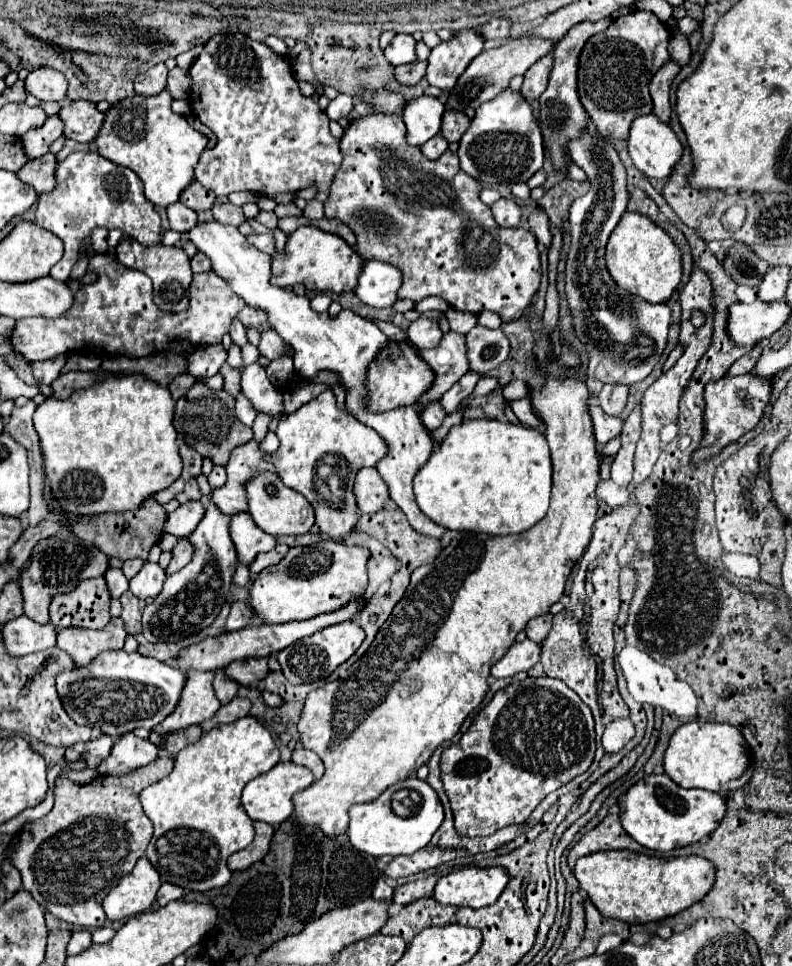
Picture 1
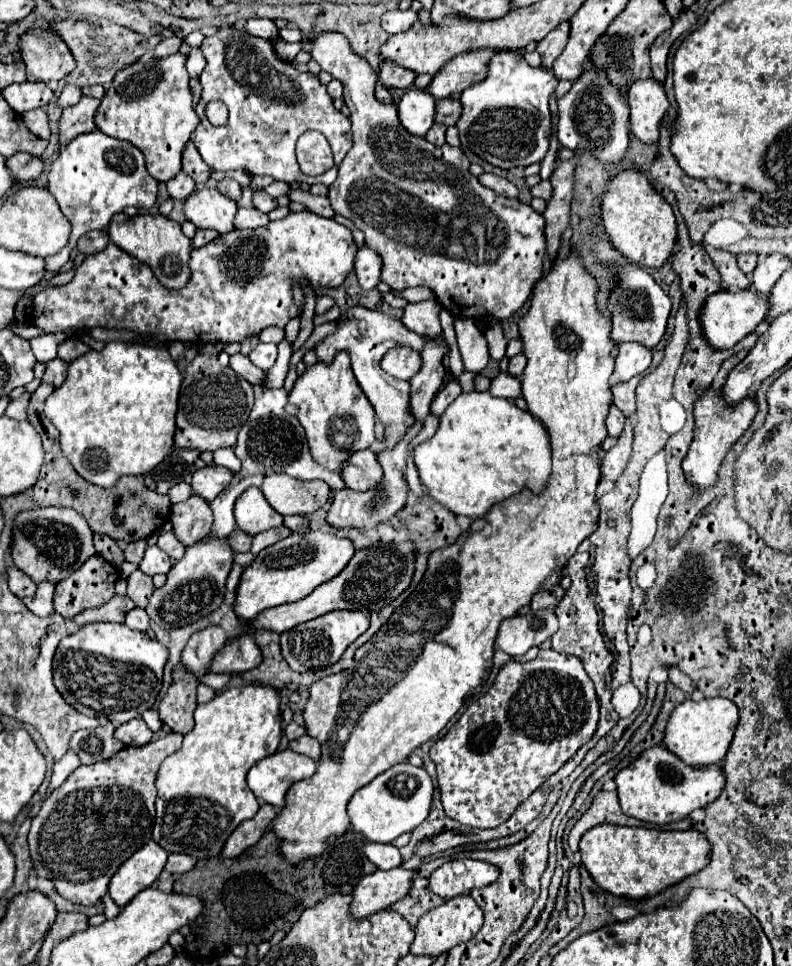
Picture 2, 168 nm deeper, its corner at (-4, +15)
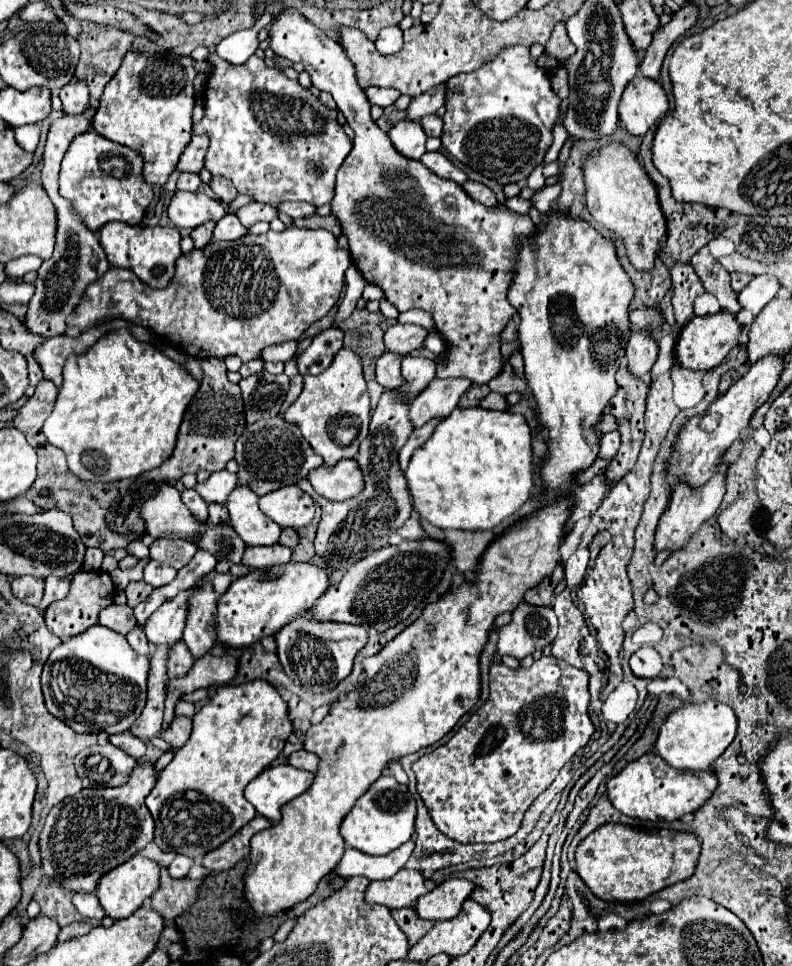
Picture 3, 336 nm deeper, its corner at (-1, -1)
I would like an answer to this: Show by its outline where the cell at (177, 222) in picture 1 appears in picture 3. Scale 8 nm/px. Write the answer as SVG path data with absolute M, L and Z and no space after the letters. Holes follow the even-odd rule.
M182 172L178 178L178 190L188 190L188 192L196 192L200 188L202 180L198 174L194 172Z

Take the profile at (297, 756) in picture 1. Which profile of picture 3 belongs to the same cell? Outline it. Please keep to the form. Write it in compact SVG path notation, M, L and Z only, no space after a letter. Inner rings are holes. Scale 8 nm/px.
M300 750L300 752L294 752L288 762L294 766L294 768L302 768L302 770L308 770L308 772L316 772L316 766L318 766L318 756L312 754L312 752L306 752L306 750Z

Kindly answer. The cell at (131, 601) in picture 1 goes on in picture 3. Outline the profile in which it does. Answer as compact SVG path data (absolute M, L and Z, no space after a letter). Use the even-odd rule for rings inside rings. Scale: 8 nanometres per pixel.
M140 580L140 582L130 582L124 592L126 592L126 598L128 598L128 606L134 608L134 606L140 604L142 600L146 600L146 596L150 596L152 586L146 584L144 580Z

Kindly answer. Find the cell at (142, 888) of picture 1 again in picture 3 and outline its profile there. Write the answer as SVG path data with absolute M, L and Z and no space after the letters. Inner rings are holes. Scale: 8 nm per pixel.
M134 854L126 864L120 864L108 870L106 874L102 874L96 886L96 896L104 912L110 918L118 920L118 918L128 918L132 912L136 912L142 906L142 902L150 898L158 888L160 888L160 866L146 856Z

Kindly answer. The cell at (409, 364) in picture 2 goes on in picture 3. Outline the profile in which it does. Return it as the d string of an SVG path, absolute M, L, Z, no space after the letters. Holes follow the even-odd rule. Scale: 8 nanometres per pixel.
M384 352L378 362L376 362L376 380L386 388L398 388L398 384L402 384L402 372L400 372L400 364L402 364L402 356L394 354L394 352Z

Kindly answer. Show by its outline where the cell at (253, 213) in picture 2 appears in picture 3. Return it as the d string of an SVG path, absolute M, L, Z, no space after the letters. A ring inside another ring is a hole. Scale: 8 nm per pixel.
M226 214L222 220L216 222L216 228L212 232L212 238L214 240L236 240L240 236L248 234L248 228L244 228L238 220L236 214Z

